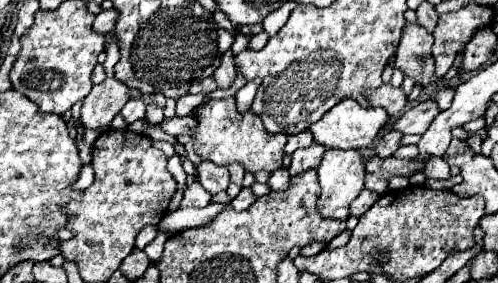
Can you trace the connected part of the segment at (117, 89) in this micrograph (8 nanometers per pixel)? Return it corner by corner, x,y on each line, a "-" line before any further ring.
114,31
106,36
104,52
107,55
104,62
107,78
101,84
93,86
93,90
83,98
83,108
81,108
83,126
99,132
109,130
111,120
119,114
119,110
129,100
129,88
114,76
114,65
120,59

